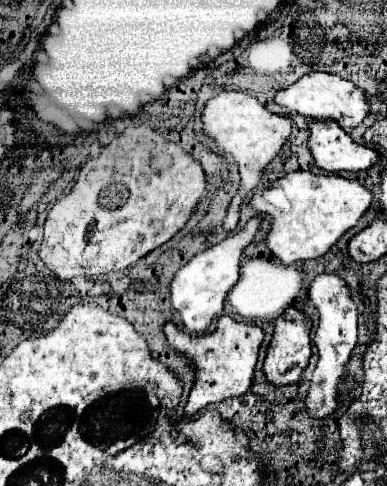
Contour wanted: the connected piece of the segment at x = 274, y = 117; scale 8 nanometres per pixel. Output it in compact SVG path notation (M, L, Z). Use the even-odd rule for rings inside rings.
M221 92L219 96L211 98L203 110L203 124L205 124L205 134L211 136L215 140L215 144L231 154L241 170L241 188L237 192L237 196L233 198L227 218L223 222L223 228L227 232L233 232L239 224L239 216L241 216L241 204L245 200L245 196L257 188L265 166L279 154L281 146L287 142L287 138L291 136L291 120L287 116L279 116L279 114L271 114L267 108L261 106L261 102L247 94L247 92Z

